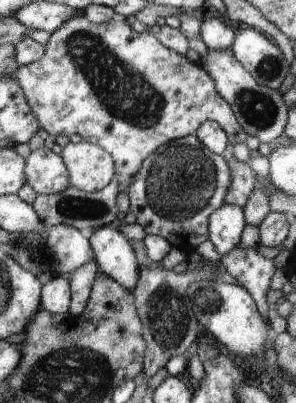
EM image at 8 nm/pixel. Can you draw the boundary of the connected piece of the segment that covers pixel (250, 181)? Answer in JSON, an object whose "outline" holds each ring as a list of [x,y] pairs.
{"outline":[[[234,156],[229,161],[229,170],[232,171],[232,188],[229,189],[227,203],[237,205],[243,209],[249,195],[256,187],[256,173],[243,161],[239,161]]]}

